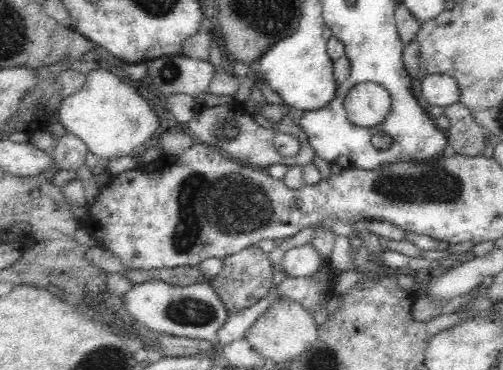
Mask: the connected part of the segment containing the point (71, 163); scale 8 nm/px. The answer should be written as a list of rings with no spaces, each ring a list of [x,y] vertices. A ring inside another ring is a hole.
[[[64,134],[60,140],[56,140],[51,151],[52,159],[58,168],[74,172],[86,162],[86,154],[88,147],[72,134]]]

